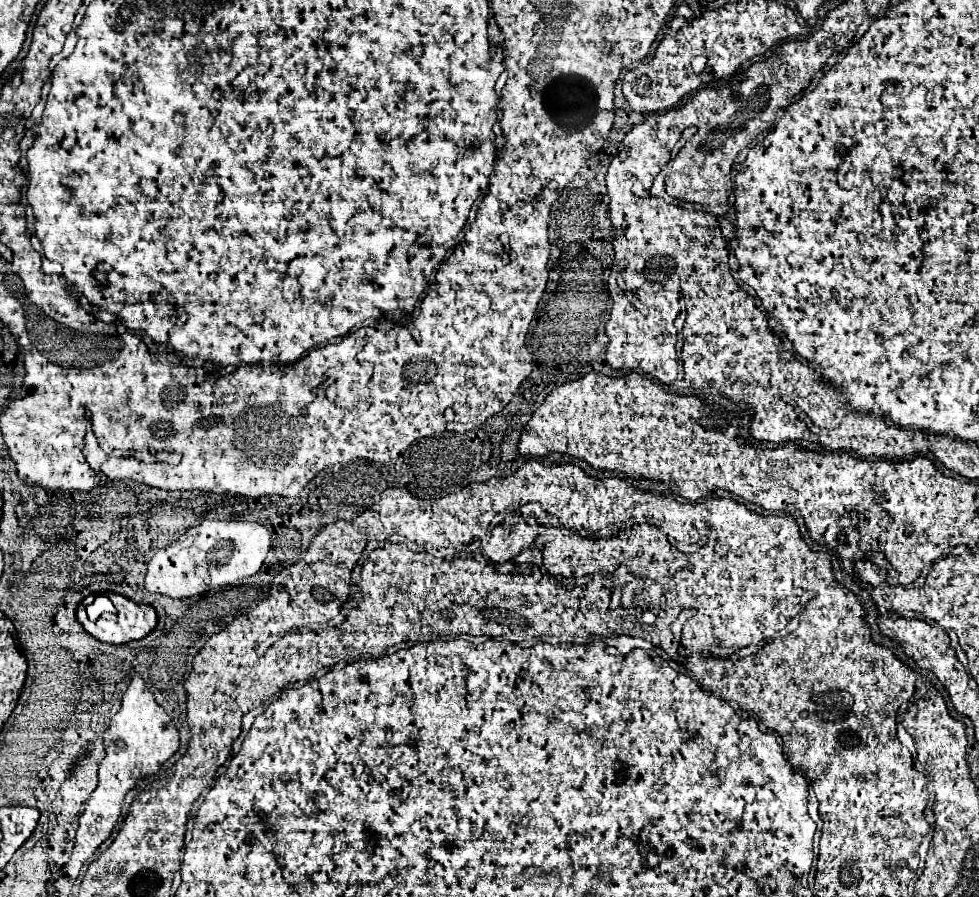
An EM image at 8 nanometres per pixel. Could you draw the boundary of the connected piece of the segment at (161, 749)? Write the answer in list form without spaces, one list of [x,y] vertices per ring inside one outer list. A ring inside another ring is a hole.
[[[133,677],[127,693],[123,695],[121,709],[113,717],[109,729],[105,731],[105,759],[99,765],[99,785],[87,801],[85,813],[79,819],[79,829],[75,837],[75,849],[69,863],[69,877],[79,877],[83,863],[99,849],[99,845],[111,835],[125,801],[125,795],[133,789],[135,781],[155,775],[161,765],[179,749],[179,731],[163,707],[153,699],[145,681]]]

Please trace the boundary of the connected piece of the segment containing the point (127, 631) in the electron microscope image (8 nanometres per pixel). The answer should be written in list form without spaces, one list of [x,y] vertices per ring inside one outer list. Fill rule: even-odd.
[[[109,593],[117,615],[103,615],[91,621],[85,613],[85,603],[79,605],[77,619],[89,635],[105,643],[129,643],[147,637],[157,627],[157,613],[151,605],[139,605],[117,593]]]

